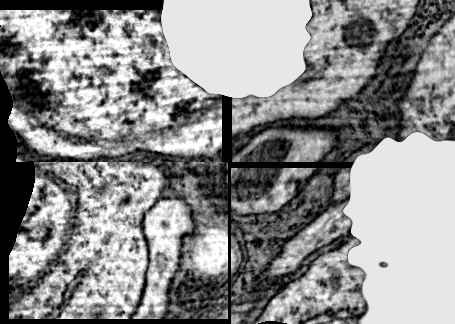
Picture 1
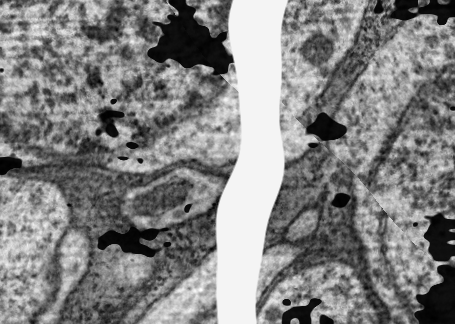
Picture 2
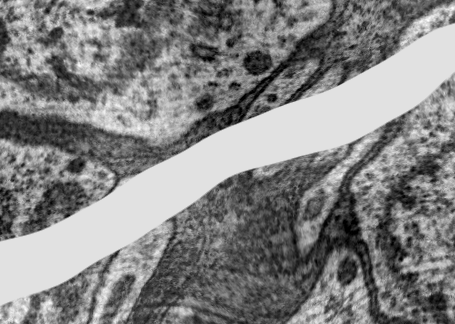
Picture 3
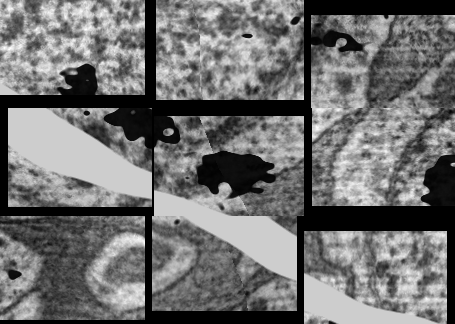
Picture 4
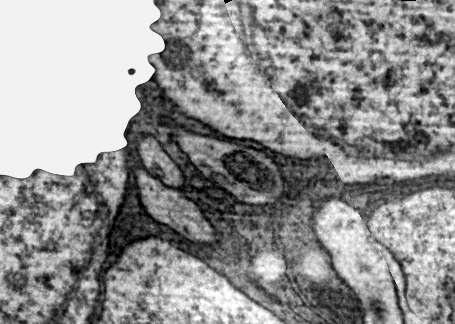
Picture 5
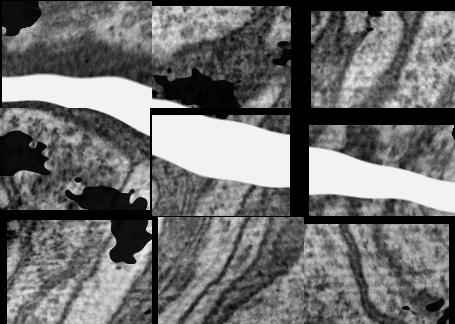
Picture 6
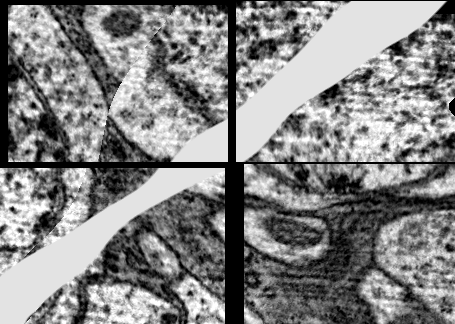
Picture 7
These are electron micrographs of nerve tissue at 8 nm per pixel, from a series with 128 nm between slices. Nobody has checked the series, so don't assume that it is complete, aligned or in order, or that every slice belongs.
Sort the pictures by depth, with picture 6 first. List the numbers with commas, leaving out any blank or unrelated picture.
6, 3, 5, 1, 2, 7, 4

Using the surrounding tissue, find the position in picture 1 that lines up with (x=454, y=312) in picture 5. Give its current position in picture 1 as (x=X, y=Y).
(x=102, y=267)

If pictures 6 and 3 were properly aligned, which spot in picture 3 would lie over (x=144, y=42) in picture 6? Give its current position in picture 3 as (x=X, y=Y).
(x=134, y=110)

